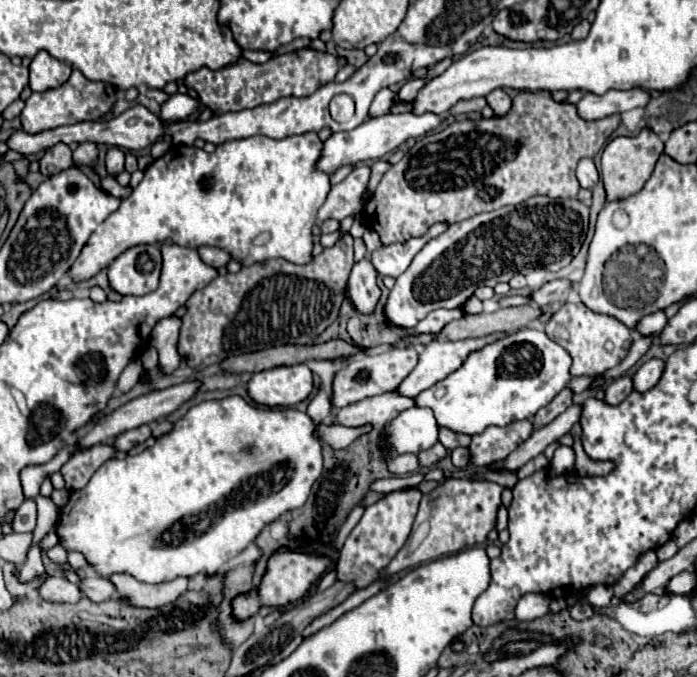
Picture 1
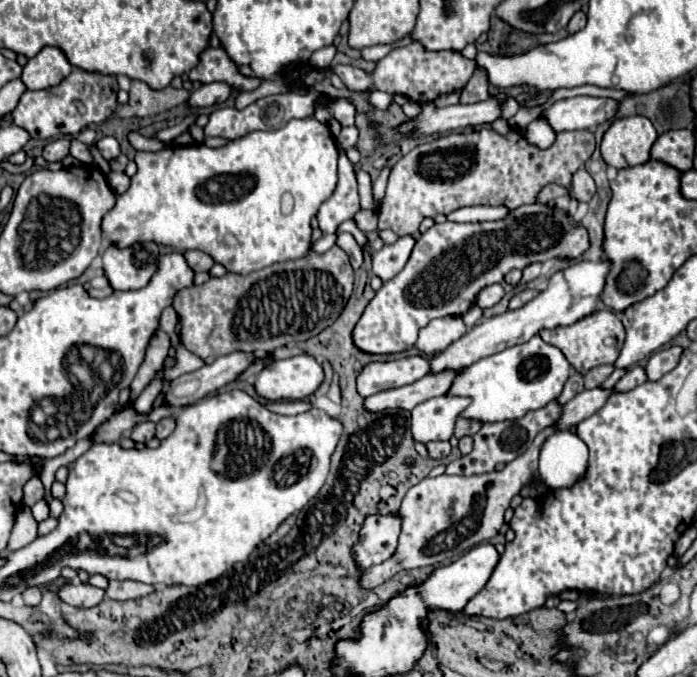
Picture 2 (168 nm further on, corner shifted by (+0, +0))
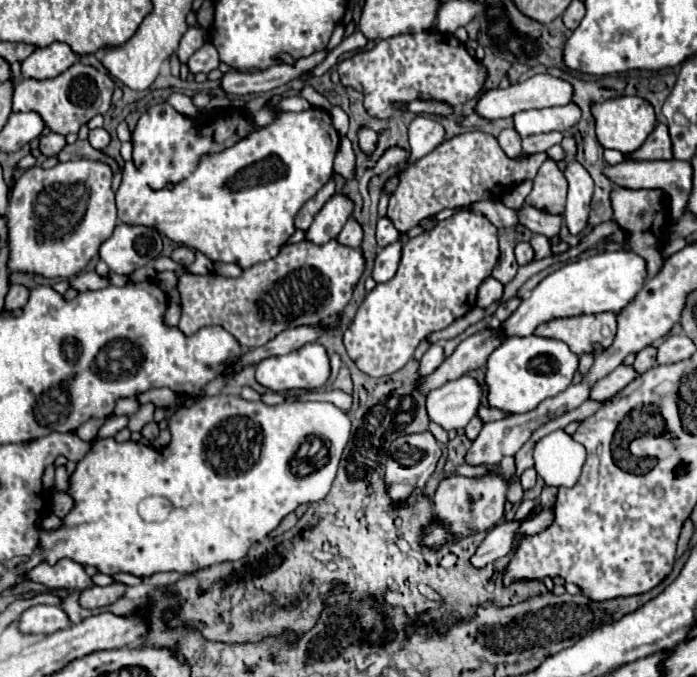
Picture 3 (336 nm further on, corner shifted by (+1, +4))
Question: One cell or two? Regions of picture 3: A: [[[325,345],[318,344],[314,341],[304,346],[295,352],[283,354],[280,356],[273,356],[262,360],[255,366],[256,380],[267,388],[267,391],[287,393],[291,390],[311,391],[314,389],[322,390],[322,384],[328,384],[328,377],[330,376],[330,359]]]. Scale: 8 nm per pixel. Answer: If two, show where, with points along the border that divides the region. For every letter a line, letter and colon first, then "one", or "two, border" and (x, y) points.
A: one

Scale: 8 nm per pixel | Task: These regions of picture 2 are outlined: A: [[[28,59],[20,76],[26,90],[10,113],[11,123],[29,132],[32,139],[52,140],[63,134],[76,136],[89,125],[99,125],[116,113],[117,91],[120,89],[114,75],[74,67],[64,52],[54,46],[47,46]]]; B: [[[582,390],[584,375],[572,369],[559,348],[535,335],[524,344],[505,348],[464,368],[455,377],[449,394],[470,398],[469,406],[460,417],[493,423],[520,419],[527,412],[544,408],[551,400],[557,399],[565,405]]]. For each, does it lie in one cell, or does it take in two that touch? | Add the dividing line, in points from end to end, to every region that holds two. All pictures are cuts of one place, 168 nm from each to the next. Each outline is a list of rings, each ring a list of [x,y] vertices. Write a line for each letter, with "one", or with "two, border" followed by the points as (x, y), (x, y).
A: two, border (74, 67), (58, 83), (51, 87), (45, 89), (26, 89)
B: two, border (572, 369), (564, 384), (557, 398)

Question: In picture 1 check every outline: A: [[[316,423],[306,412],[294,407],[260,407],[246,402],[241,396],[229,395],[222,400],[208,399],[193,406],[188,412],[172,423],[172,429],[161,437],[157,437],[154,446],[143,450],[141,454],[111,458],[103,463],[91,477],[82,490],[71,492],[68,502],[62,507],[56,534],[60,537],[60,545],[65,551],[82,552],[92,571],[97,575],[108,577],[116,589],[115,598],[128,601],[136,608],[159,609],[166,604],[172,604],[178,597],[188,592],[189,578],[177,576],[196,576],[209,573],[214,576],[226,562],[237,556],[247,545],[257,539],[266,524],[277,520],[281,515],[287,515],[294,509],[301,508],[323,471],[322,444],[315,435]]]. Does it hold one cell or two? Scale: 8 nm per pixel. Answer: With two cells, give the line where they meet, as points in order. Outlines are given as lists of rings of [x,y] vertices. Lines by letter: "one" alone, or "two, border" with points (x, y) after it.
A: two, border (107, 576), (120, 572), (129, 574), (138, 581), (151, 584), (178, 577)

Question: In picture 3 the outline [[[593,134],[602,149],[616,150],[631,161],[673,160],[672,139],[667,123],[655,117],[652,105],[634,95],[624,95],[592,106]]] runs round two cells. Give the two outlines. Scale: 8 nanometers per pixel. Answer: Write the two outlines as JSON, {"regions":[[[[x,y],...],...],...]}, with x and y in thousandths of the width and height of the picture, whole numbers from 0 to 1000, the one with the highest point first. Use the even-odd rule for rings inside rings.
{"regions":[[[[910,140],[888,142],[869,151],[857,152],[849,157],[848,165],[852,180],[851,198],[857,202],[862,219],[884,222],[895,229],[912,225],[945,179],[940,173],[938,158],[930,149]]],[[[944,179],[924,213],[908,227],[900,227],[900,232],[905,238],[966,236],[964,205],[957,182]]]]}

